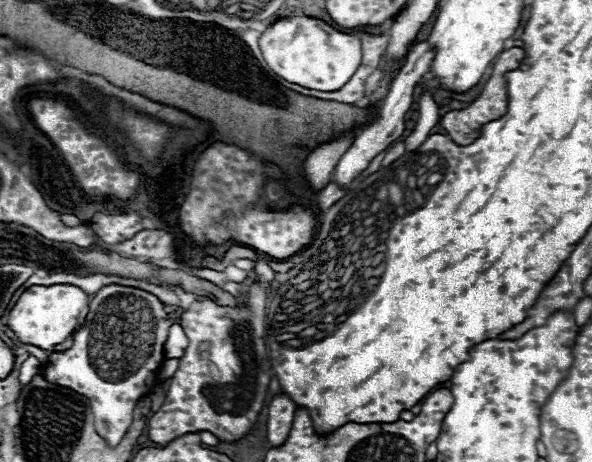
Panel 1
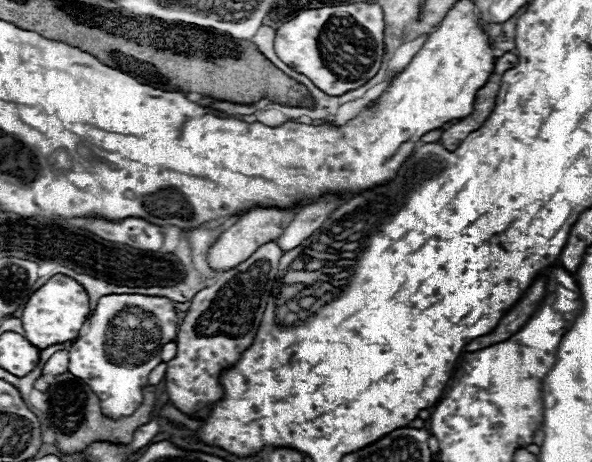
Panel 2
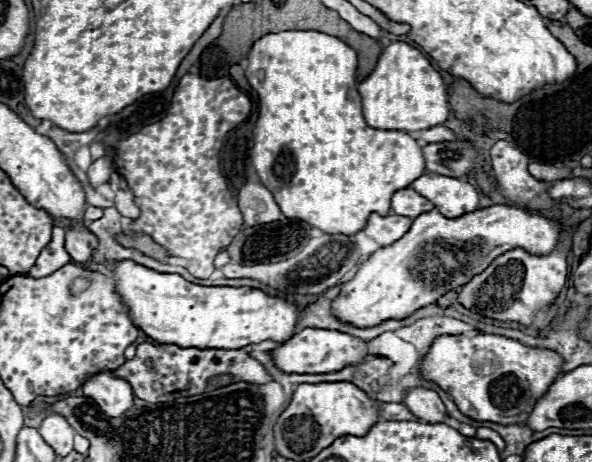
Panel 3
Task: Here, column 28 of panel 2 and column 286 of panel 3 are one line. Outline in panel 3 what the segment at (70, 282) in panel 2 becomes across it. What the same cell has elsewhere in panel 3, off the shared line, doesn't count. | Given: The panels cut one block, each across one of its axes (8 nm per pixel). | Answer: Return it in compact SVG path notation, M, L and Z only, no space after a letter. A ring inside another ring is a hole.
M132 260L112 262L110 278L114 280L116 294L128 308L130 320L160 344L180 344L180 348L244 348L248 344L260 344L274 340L278 344L290 340L298 332L298 322L304 312L296 302L270 296L264 290L248 286L200 286L184 280L180 274L160 274Z

